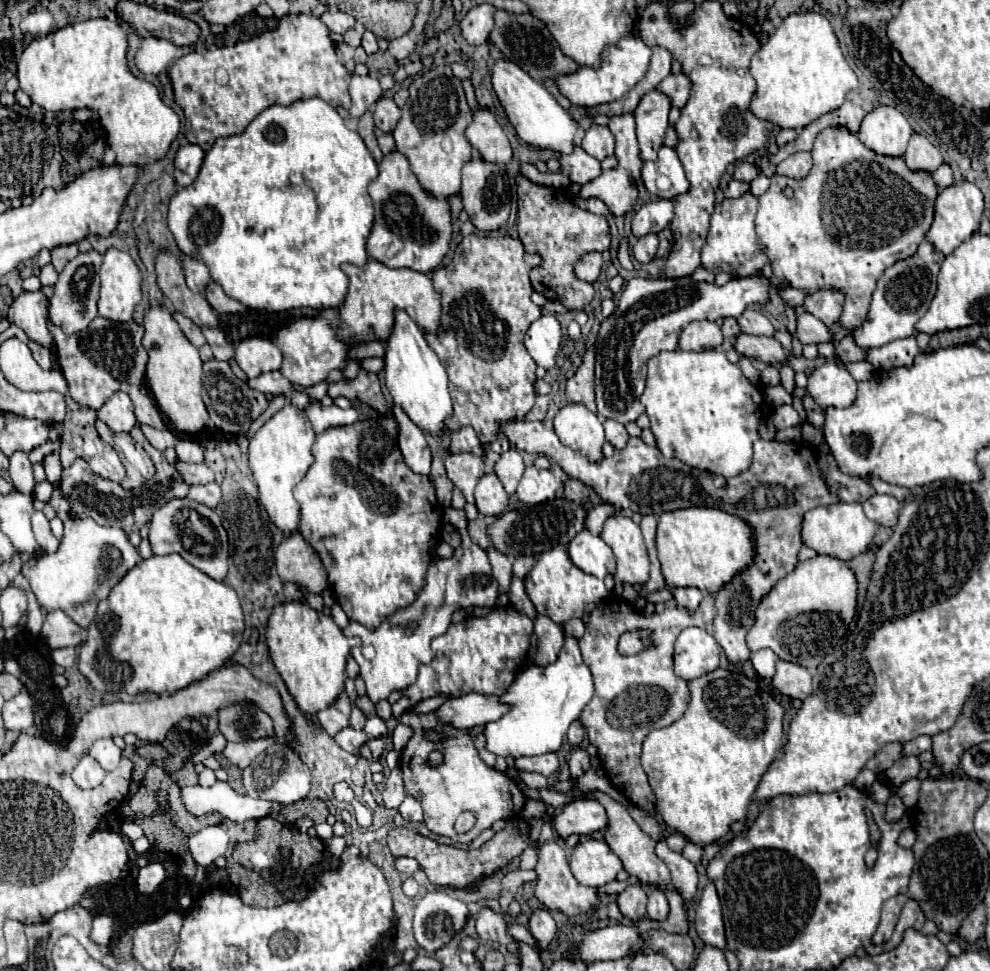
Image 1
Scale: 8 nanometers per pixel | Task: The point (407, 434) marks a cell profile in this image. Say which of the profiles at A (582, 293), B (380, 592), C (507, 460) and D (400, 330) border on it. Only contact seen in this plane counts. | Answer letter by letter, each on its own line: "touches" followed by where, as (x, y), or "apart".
A: apart
B: touches (401, 451)
C: apart
D: touches (408, 416)

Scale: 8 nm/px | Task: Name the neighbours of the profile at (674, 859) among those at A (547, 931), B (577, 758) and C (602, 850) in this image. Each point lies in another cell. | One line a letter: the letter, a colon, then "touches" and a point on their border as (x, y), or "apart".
A: apart
B: apart
C: apart

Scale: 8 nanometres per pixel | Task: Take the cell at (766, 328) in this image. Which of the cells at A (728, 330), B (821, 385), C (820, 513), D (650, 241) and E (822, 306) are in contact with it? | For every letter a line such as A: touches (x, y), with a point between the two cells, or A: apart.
A: touches (738, 324)
B: apart
C: apart
D: apart
E: apart

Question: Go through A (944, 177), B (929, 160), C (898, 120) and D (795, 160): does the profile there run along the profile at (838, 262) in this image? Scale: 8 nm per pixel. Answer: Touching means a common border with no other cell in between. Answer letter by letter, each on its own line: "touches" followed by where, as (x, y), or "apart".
A: touches (934, 182)
B: touches (912, 170)
C: touches (876, 152)
D: touches (800, 178)

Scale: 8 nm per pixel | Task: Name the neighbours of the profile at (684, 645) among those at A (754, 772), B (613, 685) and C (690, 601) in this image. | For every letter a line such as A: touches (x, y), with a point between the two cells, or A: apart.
A: touches (703, 674)
B: touches (673, 649)
C: apart

